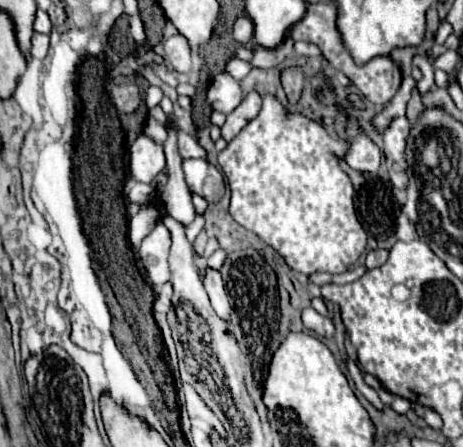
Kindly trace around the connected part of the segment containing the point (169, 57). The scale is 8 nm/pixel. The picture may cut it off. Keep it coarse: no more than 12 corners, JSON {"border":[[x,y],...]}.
{"border":[[184,35],[164,41],[164,59],[180,73],[192,69],[192,49]]}

